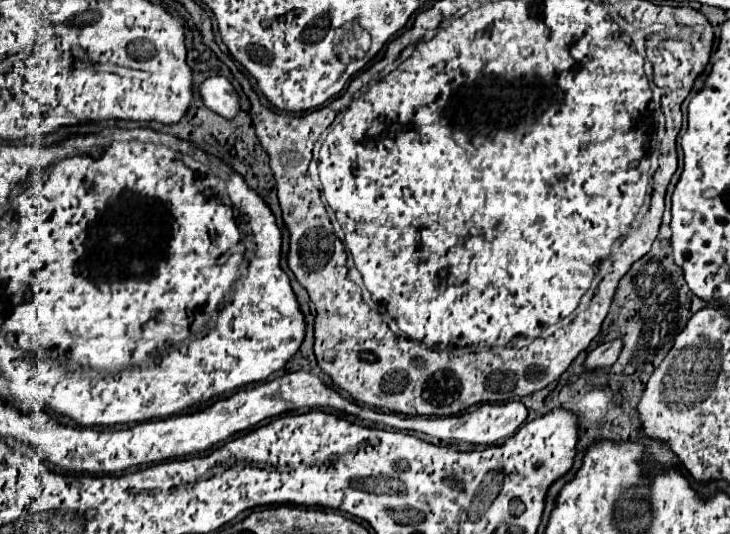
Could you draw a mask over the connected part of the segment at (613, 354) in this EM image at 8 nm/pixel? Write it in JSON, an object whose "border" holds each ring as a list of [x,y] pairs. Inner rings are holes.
{"border":[[[614,339],[614,341],[606,341],[602,345],[598,345],[586,359],[586,367],[588,369],[596,369],[596,367],[610,367],[618,355],[620,355],[620,349],[622,349],[624,341],[620,339]]]}

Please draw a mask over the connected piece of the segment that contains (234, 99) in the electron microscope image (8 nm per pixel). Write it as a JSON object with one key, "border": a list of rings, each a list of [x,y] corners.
{"border":[[[210,77],[202,83],[200,95],[208,109],[222,115],[224,119],[234,119],[240,111],[240,95],[226,77]]]}

